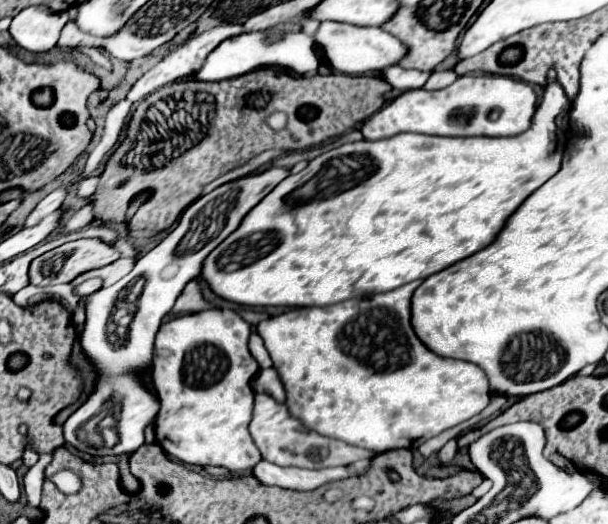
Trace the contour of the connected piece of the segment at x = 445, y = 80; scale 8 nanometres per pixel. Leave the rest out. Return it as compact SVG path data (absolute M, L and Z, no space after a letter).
M437 71L437 73L431 73L431 77L429 77L429 81L423 85L423 89L429 89L429 91L433 91L433 89L443 89L443 87L447 87L447 85L451 85L453 81L457 79L457 75L455 75L455 71Z

